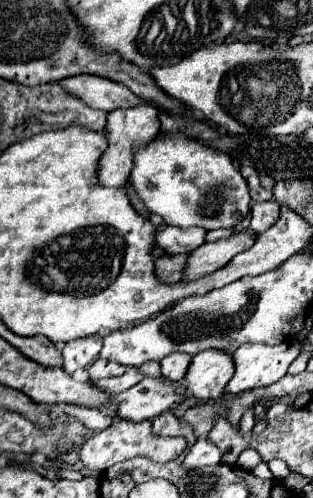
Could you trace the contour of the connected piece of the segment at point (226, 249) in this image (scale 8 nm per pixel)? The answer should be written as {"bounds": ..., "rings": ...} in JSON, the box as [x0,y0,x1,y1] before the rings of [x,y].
{"bounds":[181,231,255,283],"rings":[[[241,231],[229,239],[221,239],[217,243],[203,243],[195,251],[189,253],[187,263],[185,263],[185,273],[181,281],[189,283],[193,279],[205,277],[223,265],[227,265],[237,253],[249,249],[255,243],[255,237],[247,231]]]}

